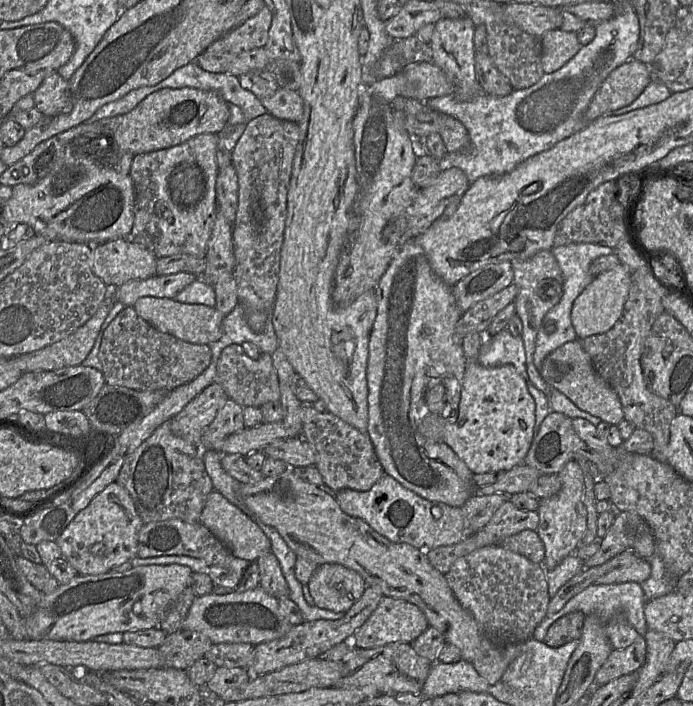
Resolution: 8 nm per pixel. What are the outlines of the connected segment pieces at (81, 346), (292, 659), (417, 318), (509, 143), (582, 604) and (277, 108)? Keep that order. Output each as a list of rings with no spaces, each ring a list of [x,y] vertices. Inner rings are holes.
[[[111,291],[96,313],[85,324],[58,342],[12,358],[14,365],[23,373],[53,371],[83,365],[83,361],[92,350],[101,326],[115,302]]]
[[[366,586],[359,600],[341,618],[337,620],[304,621],[292,625],[282,637],[256,645],[253,651],[253,660],[247,668],[248,672],[252,676],[267,674],[291,664],[319,657],[334,645],[351,640],[353,634],[375,610],[383,596],[379,587]]]
[[[413,239],[399,245],[397,252],[392,258],[389,266],[373,290],[377,299],[377,315],[370,333],[368,348],[368,362],[366,372],[368,386],[367,434],[372,442],[373,448],[379,462],[382,465],[384,473],[391,476],[402,486],[426,500],[440,502],[452,507],[461,508],[472,495],[475,495],[476,485],[473,481],[474,473],[446,443],[427,443],[427,440],[418,432],[418,425],[420,424],[421,418],[423,416],[447,418],[447,424],[452,424],[457,421],[459,414],[459,401],[465,372],[466,359],[461,346],[461,339],[456,333],[456,325],[461,318],[462,313],[456,305],[455,297],[453,295],[453,287],[447,285],[434,273],[422,248],[417,244],[416,239]]]
[[[629,3],[620,5],[618,14],[595,26],[596,35],[589,44],[582,46],[577,54],[559,70],[544,73],[531,87],[513,90],[510,95],[503,97],[482,94],[468,100],[460,100],[454,95],[447,95],[427,100],[428,106],[433,110],[460,121],[467,129],[470,138],[468,151],[448,152],[439,160],[441,169],[457,167],[465,173],[469,183],[472,184],[484,176],[502,175],[512,171],[523,161],[552,148],[561,140],[587,126],[591,121],[587,121],[583,116],[595,93],[614,69],[632,59],[637,48],[640,33],[638,17]]]
[[[624,582],[616,584],[591,584],[581,592],[573,596],[565,606],[553,615],[546,615],[533,631],[532,637],[538,641],[544,642],[549,627],[560,617],[567,613],[580,611],[585,616],[596,616],[602,623],[622,618],[628,622],[634,629],[643,636],[648,630],[644,614],[644,605],[646,597],[642,586],[636,582]]]
[[[278,89],[272,96],[261,99],[268,114],[275,118],[299,122],[303,114],[303,100],[295,90]]]

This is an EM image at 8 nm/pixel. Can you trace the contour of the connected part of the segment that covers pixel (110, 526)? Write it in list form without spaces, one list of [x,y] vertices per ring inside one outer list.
[[[114,481],[74,517],[56,543],[79,575],[104,574],[138,556],[138,534],[143,524],[128,491]]]

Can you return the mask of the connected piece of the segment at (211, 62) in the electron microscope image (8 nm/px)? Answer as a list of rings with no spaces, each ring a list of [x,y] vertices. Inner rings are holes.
[[[265,5],[255,16],[214,41],[191,63],[209,72],[226,72],[226,67],[240,54],[265,47],[271,23],[272,13]]]

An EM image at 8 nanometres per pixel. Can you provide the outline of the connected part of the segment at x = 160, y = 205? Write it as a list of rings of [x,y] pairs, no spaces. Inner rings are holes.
[[[203,133],[184,143],[152,152],[133,155],[130,176],[135,190],[134,223],[130,239],[149,250],[157,259],[175,254],[190,254],[205,258],[217,214],[216,160],[218,136]]]

